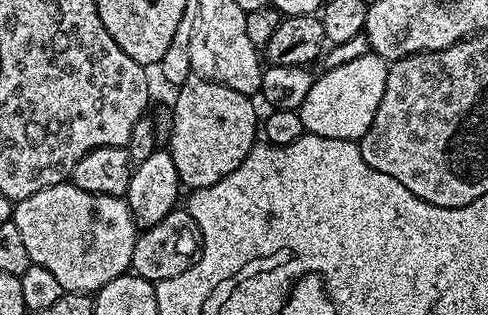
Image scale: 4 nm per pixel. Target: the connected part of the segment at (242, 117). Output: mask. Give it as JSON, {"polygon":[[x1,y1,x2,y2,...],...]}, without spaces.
{"polygon":[[198,76,187,78,183,82,182,86,178,87,176,94,179,95,175,98,175,115,171,118,171,143,169,143,169,149,173,156,173,164,177,167,177,176,179,177,180,183,182,183,184,187,191,186,187,188,190,188,192,191,201,192,205,188,216,186,217,180,227,178,229,176,229,172,233,172,236,168,238,168,238,166,240,166,245,160,245,156,249,156,251,154,251,149,257,145,257,127,261,122,261,114,258,114,258,112,255,111,255,106,251,103,254,101,252,101,248,95,237,92,233,88,225,88,225,84,217,84,208,78,201,78]]}

